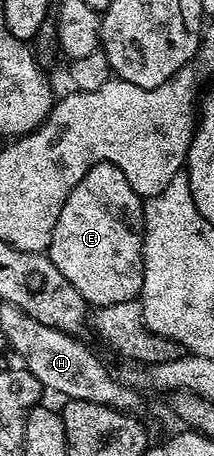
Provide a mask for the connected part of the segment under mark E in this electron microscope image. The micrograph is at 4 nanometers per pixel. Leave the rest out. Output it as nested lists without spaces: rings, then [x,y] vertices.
[[[98,164],[90,168],[85,174],[85,178],[81,178],[81,182],[77,182],[77,186],[73,186],[69,198],[65,198],[65,206],[61,206],[61,214],[57,214],[57,226],[53,226],[51,240],[47,243],[46,255],[50,256],[53,266],[57,266],[57,270],[61,270],[61,274],[65,274],[65,278],[69,278],[69,282],[73,282],[73,290],[77,290],[77,294],[81,294],[81,298],[87,301],[88,305],[104,308],[113,306],[117,302],[129,302],[142,293],[143,205],[144,201],[135,193],[133,186],[129,186],[129,178],[125,178],[125,174],[112,164]]]

